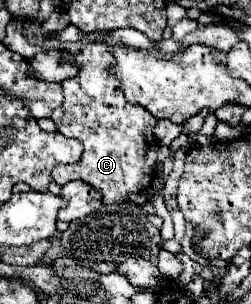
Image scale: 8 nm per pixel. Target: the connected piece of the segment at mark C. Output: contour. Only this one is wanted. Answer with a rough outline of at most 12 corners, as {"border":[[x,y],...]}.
{"border":[[111,47],[81,65],[51,119],[83,143],[53,181],[81,179],[103,205],[153,181],[157,119],[109,71]]}

